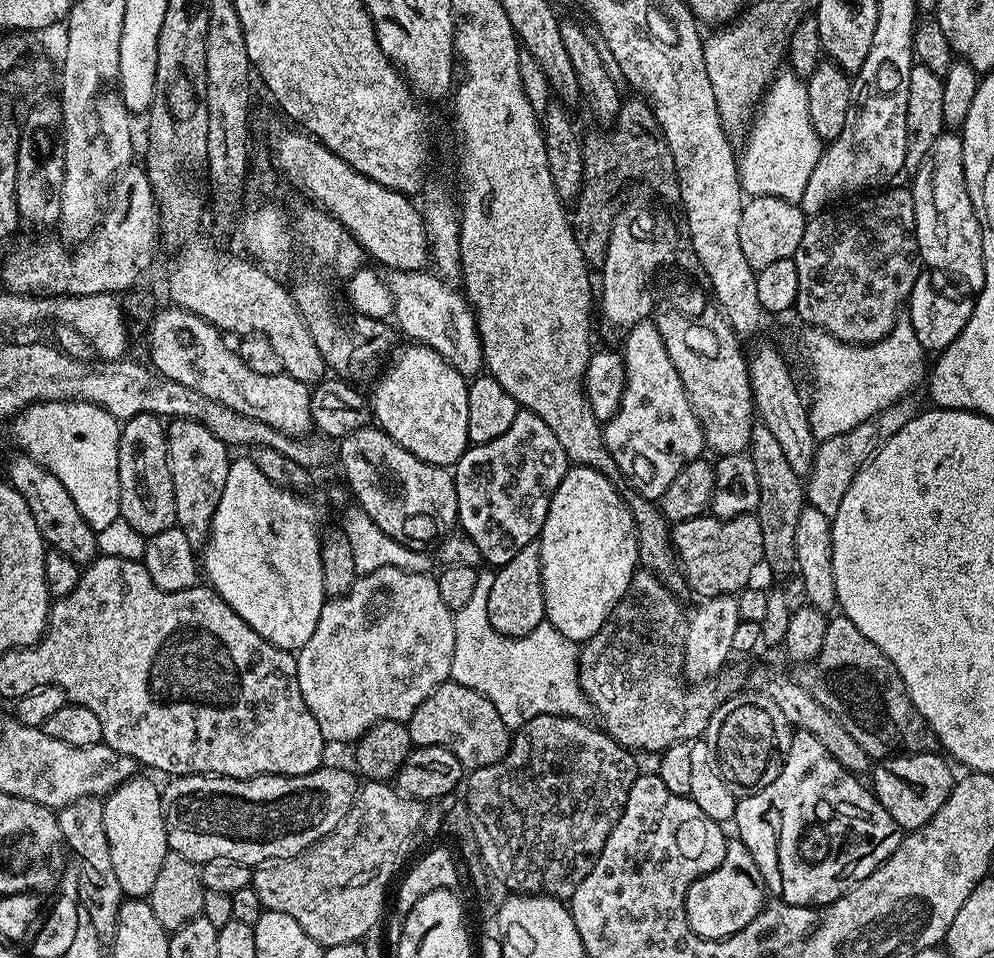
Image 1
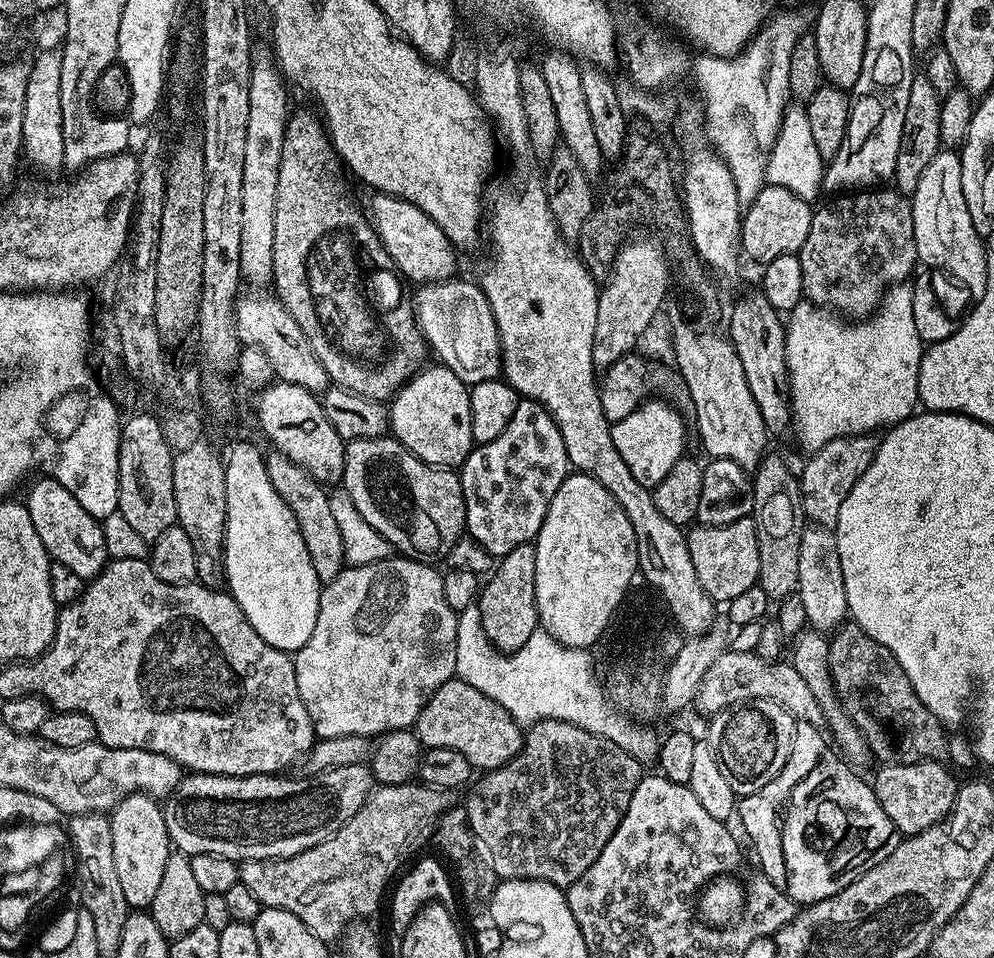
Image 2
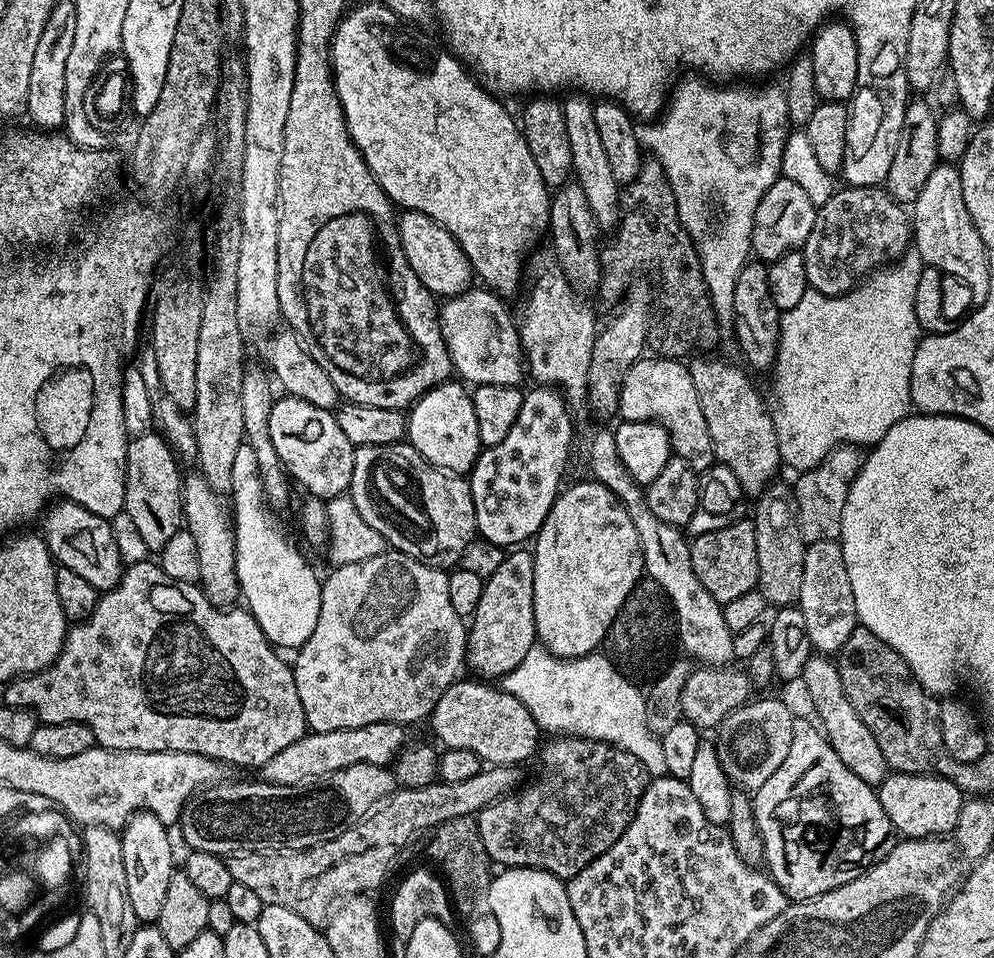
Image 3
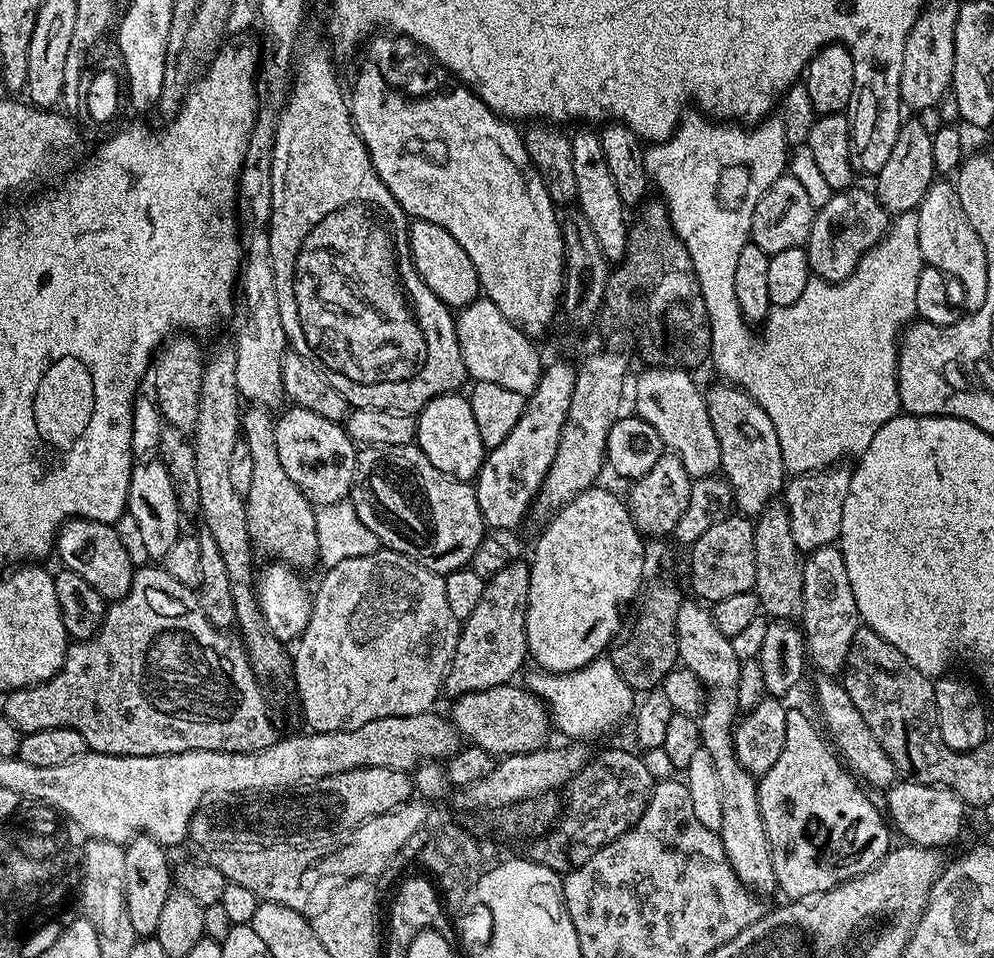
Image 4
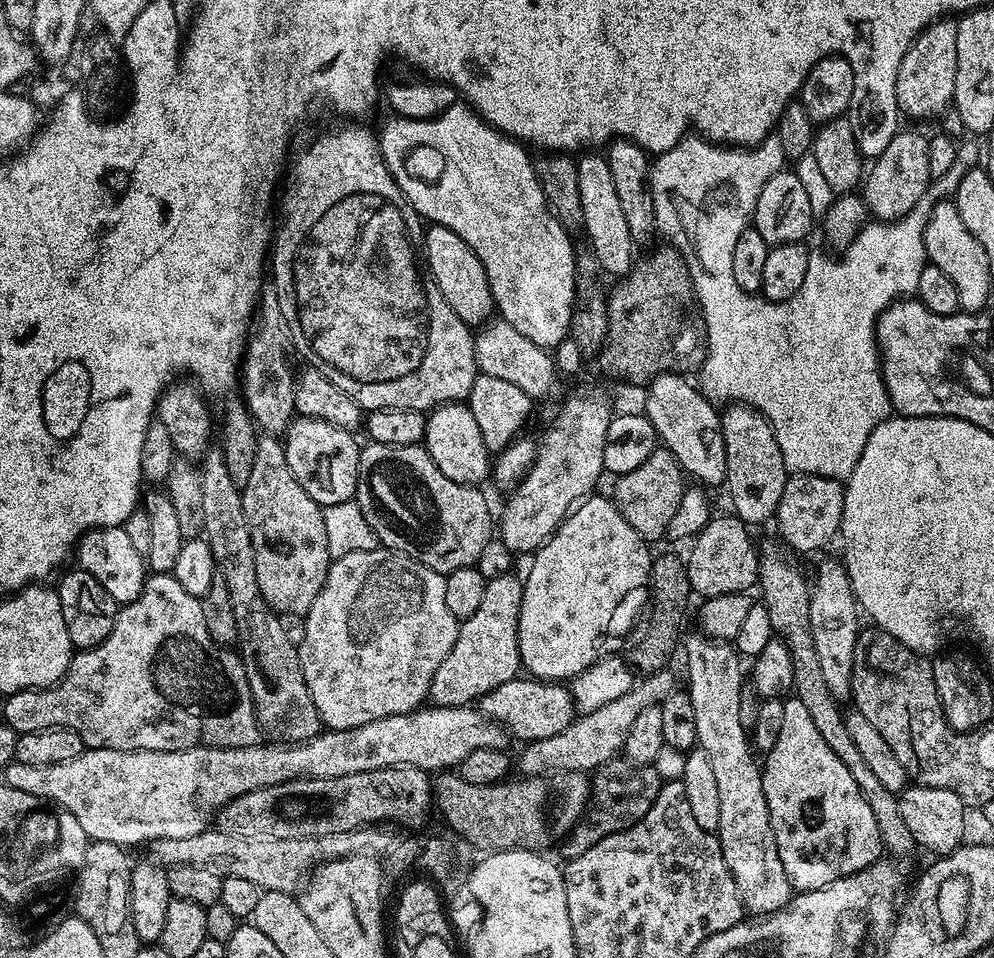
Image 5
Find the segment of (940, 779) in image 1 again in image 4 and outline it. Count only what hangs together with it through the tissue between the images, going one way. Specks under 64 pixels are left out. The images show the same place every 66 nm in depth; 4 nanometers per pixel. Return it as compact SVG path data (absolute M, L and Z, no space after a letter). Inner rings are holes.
M904 778L893 784L886 792L886 816L891 827L895 831L897 828L908 839L905 841L917 848L944 850L947 844L954 843L964 828L964 811L966 805L958 798L958 794L954 794L949 788L939 788L937 784L920 784L914 779Z

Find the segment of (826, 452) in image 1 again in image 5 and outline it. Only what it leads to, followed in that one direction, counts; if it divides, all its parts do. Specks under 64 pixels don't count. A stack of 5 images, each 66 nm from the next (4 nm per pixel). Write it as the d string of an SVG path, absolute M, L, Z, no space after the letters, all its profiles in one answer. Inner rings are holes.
M799 474L789 475L786 486L782 490L782 498L778 501L778 510L774 517L774 525L780 531L779 539L793 553L816 552L824 548L833 539L837 539L842 514L844 513L844 484L838 480L830 480L825 476L802 476Z

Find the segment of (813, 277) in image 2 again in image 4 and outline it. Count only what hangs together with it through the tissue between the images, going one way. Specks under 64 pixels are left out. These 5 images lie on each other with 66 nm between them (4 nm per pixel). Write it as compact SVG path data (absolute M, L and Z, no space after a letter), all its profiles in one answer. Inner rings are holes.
M859 186L833 192L826 206L816 209L806 251L813 277L822 280L845 280L858 266L866 252L884 239L890 227L890 214L880 205L875 191Z

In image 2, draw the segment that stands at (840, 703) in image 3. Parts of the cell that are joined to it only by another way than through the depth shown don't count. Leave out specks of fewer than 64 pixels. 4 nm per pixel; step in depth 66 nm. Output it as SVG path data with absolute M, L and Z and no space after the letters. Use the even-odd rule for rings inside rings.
M811 626L801 628L790 644L790 650L792 646L790 663L794 666L794 670L798 670L798 674L802 674L802 679L805 680L806 686L810 686L818 706L822 706L824 723L831 739L835 741L834 747L840 753L840 757L853 770L864 770L860 768L868 767L871 769L874 764L874 757L870 746L862 732L854 726L854 722L848 717L846 710L841 706L838 697L836 697L836 687L832 684L832 675L828 669L828 641L829 637L816 628Z

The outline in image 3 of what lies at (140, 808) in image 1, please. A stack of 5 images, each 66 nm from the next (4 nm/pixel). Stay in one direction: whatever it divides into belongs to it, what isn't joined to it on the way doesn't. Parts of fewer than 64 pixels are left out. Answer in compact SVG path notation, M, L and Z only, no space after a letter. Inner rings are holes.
M134 812L122 829L120 846L122 848L122 870L126 872L126 894L130 898L130 906L134 909L137 921L155 922L158 914L162 914L162 901L166 898L166 886L170 886L170 878L174 871L172 865L172 840L168 837L169 829L157 816L149 812Z

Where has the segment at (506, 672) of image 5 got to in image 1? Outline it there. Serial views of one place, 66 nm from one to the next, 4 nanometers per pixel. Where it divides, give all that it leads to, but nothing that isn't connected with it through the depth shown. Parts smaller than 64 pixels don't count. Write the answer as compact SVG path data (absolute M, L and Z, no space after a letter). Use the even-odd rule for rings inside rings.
M533 542L522 547L510 562L495 569L488 599L488 617L490 626L494 626L494 630L503 636L525 636L545 623L539 543Z

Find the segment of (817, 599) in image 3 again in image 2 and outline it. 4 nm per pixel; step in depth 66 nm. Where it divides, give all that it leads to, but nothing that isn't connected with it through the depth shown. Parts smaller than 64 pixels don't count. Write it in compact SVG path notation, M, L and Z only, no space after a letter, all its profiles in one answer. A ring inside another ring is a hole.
M820 524L805 527L802 547L798 550L798 586L796 592L806 606L806 618L811 627L831 634L849 619L846 602L846 582L842 582L842 562L838 562L838 542L833 529Z

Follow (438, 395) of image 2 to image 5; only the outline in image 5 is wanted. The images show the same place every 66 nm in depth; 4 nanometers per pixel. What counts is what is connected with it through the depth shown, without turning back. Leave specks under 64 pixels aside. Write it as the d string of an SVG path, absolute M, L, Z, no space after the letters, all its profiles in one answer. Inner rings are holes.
M467 403L442 404L427 417L427 421L423 443L438 470L459 484L483 485L483 480L488 480L490 476L490 453L486 442L482 442L478 422L474 422L474 414Z

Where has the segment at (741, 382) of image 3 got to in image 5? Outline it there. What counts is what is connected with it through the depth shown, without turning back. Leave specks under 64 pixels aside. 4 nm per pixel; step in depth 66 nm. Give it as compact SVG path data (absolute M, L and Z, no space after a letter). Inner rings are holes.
M733 403L725 407L720 425L726 442L726 489L732 499L731 511L749 526L764 524L767 520L769 523L776 515L778 501L790 475L778 446L778 438L774 438L768 419L746 404Z

